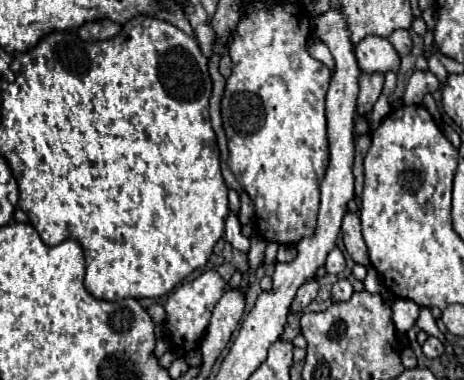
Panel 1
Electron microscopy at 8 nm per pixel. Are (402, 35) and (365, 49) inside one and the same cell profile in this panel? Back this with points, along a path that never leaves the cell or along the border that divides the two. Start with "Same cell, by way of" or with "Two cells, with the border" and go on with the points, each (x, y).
Two cells, with the border (388, 39), (392, 43), (392, 46), (394, 46), (394, 48), (396, 49), (396, 52), (401, 57)

